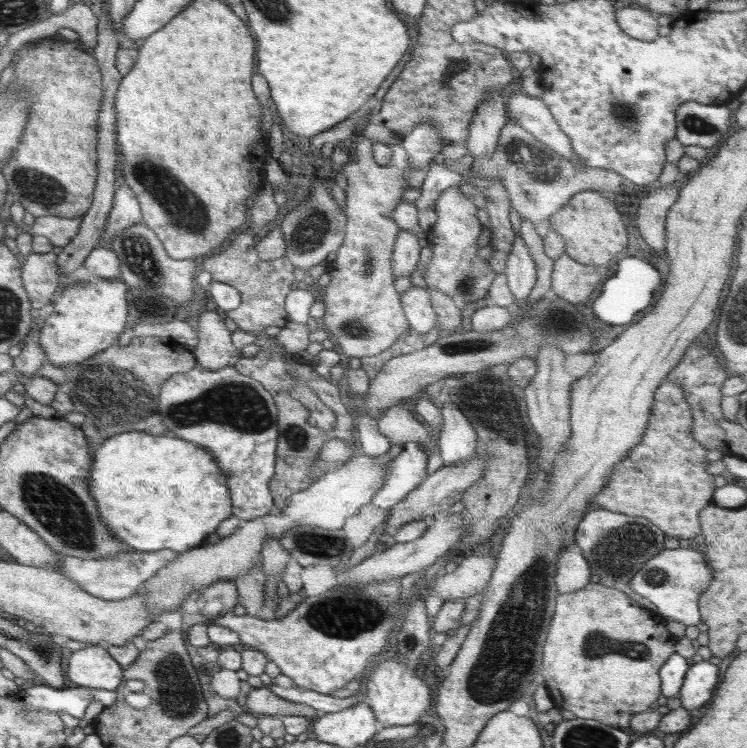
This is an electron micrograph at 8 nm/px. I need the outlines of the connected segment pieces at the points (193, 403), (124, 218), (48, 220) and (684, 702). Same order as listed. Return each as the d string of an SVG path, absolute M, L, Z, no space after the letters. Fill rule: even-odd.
M197 362L189 371L173 374L161 384L159 408L161 421L172 436L176 432L176 438L195 442L212 452L217 465L229 481L233 516L246 521L270 512L273 498L268 481L275 471L279 435L278 411L272 395L257 380L240 374L233 366L210 370Z
M126 184L115 190L110 217L105 224L105 232L99 246L103 246L120 233L122 229L141 223L141 210L134 191Z
M58 216L36 217L34 224L26 226L26 232L46 236L53 246L66 246L79 231L81 218L62 218Z
M708 660L692 665L686 673L679 697L681 707L688 711L702 708L715 693L718 685L718 667Z

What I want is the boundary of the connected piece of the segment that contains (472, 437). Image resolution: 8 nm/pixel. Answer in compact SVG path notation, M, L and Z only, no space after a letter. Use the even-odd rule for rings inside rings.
M443 396L442 403L443 425L438 433L438 444L445 467L472 456L477 450L478 437L461 408L451 398Z

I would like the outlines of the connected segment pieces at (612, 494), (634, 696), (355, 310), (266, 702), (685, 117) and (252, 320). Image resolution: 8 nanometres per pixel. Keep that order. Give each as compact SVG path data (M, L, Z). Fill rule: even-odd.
M664 380L654 393L648 428L640 446L634 446L628 454L630 458L614 466L608 486L591 500L592 508L644 516L672 538L699 540L699 512L712 504L716 488L715 477L705 469L710 464L705 459L708 450L694 440L692 424L693 414L681 386Z
M590 582L580 590L558 595L538 672L554 706L570 710L578 718L628 728L632 716L653 708L662 693L659 670L674 654L678 641L668 632L667 622L658 612L643 608L622 591L600 583Z
M359 139L354 147L351 159L344 166L344 175L348 179L348 186L345 190L346 208L343 211L346 216L345 237L340 248L336 251L336 259L326 267L332 280L321 296L325 304L324 328L329 332L329 338L344 358L376 356L389 349L401 334L411 327L401 307L398 292L394 287L397 278L394 276L392 268L393 246L400 230L396 226L396 222L392 220L392 213L403 200L404 191L412 188L406 184L404 175L418 169L408 166L406 152L401 144L390 146L390 150L393 152L392 162L386 166L380 166L374 162L372 140Z
M266 686L254 688L246 699L246 707L255 715L304 716L310 720L317 719L321 712L307 704L288 702L270 692Z
M696 101L682 103L675 112L676 137L683 146L711 148L726 140L730 113L724 105L700 104Z
M250 232L238 234L224 251L204 256L200 268L207 270L213 281L226 283L241 294L241 305L226 311L227 318L234 320L239 330L260 333L268 326L282 328L289 321L285 299L295 289L297 281L293 273L295 266L286 257L277 258L276 262L263 261L255 249L254 239Z

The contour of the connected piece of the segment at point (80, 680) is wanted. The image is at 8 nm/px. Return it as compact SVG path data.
M88 646L72 652L65 661L70 682L88 689L116 691L123 683L122 666L100 646Z

